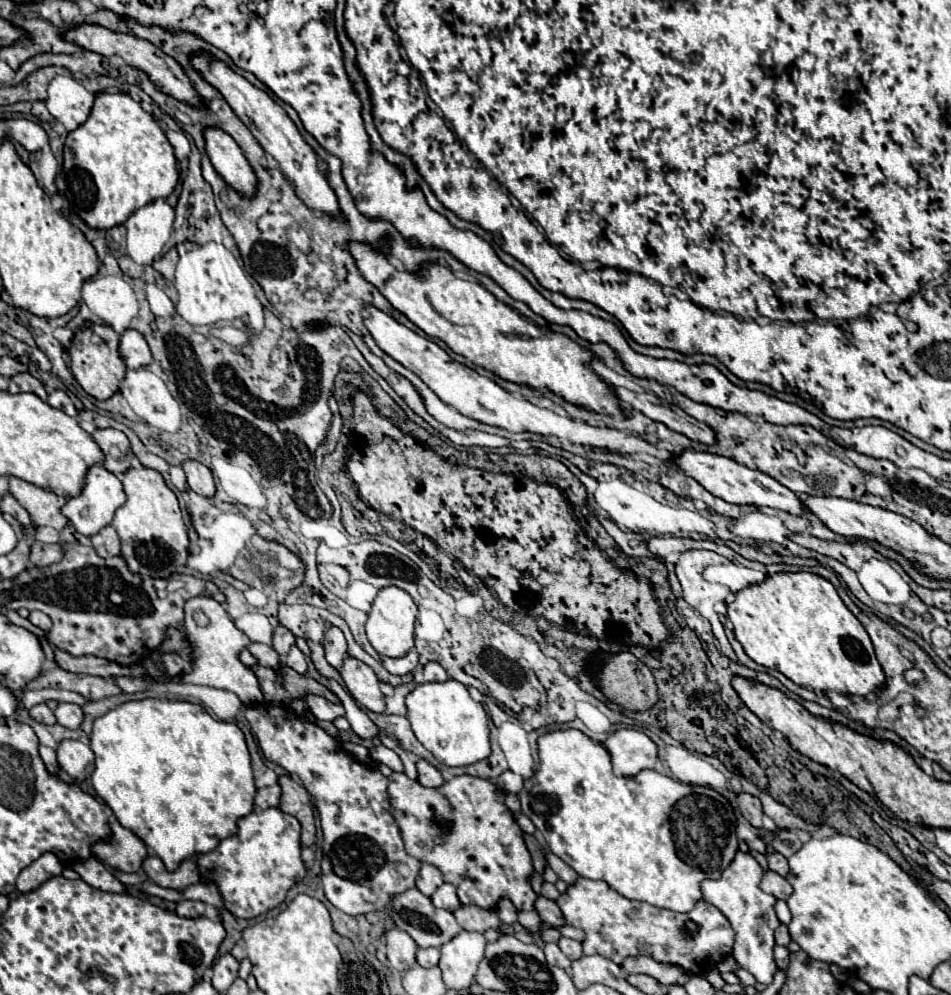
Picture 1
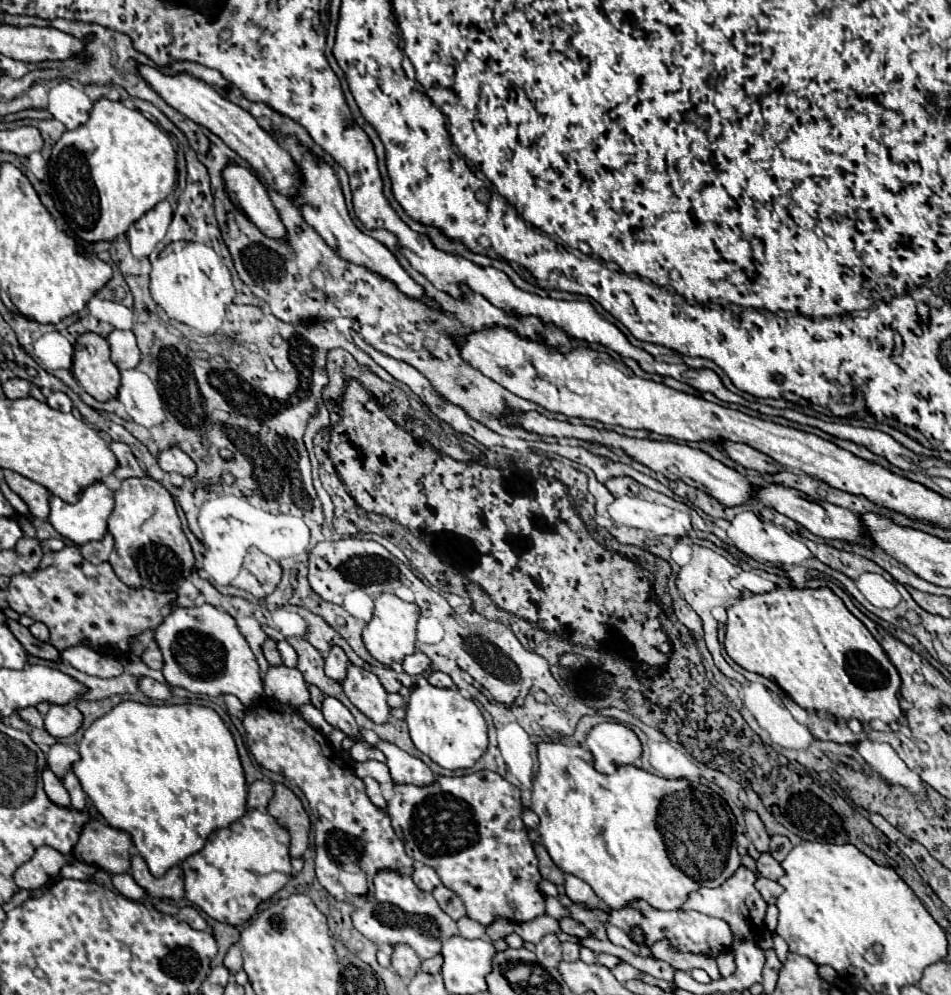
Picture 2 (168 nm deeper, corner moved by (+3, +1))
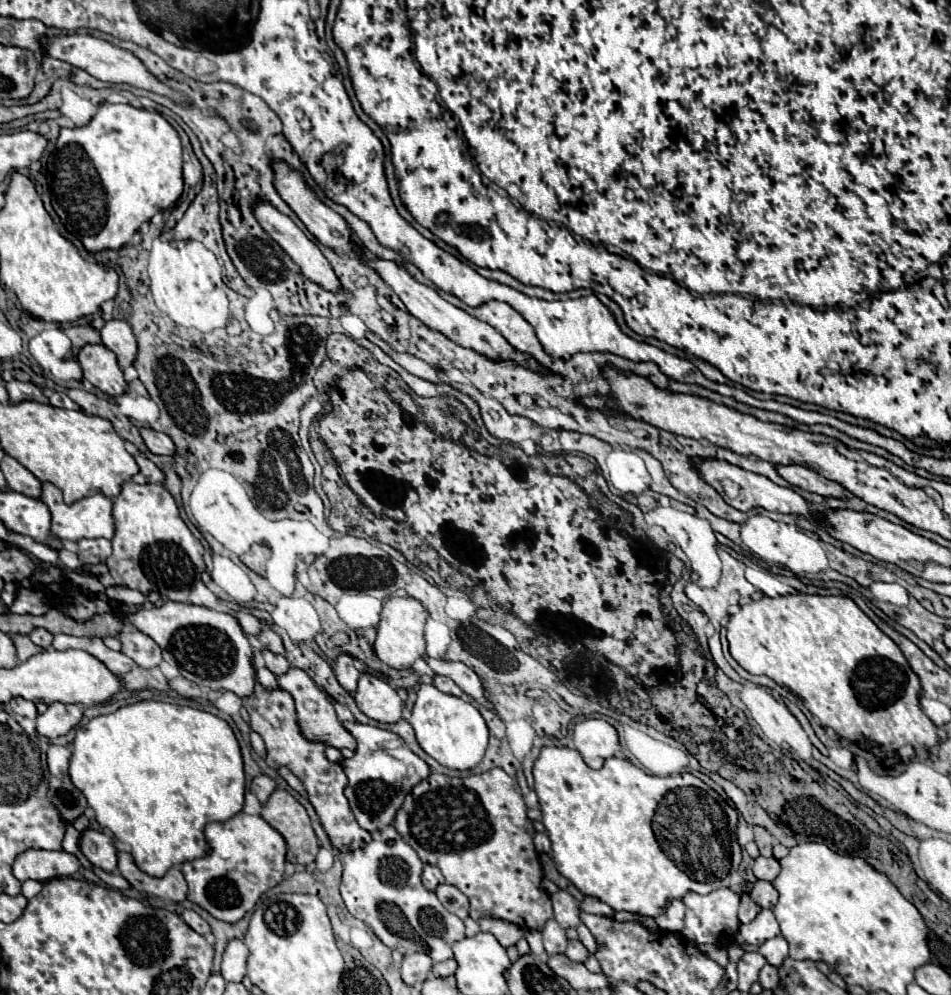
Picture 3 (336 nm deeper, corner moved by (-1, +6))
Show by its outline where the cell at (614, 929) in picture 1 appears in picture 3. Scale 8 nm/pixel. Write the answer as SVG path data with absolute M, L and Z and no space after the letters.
M721 888L721 890L715 890L711 894L695 894L695 892L689 892L685 896L685 904L687 904L687 914L685 914L685 926L681 930L681 934L693 942L693 944L715 944L715 946L723 946L727 948L735 936L737 936L737 930L741 926L739 918L737 918L737 910L739 910L739 896L729 890L729 888Z

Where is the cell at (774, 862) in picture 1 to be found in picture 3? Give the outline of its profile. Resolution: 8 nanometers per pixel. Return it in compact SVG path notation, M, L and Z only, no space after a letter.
M759 856L753 864L753 872L759 880L767 880L767 882L773 882L777 878L777 874L781 872L781 866L779 862L771 856L771 858L765 858L765 856Z

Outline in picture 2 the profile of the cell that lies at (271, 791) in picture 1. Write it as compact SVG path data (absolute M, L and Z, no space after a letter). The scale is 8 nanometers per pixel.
M255 781L249 785L249 793L247 793L247 805L251 809L257 811L267 811L267 803L273 797L273 785L265 783L265 781Z

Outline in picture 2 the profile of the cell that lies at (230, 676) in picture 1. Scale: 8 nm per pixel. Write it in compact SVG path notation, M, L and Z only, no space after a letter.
M207 603L203 607L173 609L163 623L153 629L153 637L163 653L163 675L169 685L211 697L231 693L245 707L265 697L255 655L235 619L223 609Z

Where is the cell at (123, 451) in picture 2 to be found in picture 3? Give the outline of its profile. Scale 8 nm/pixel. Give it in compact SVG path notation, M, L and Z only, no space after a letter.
M143 454L135 456L137 464L139 464L139 474L135 474L131 480L137 484L145 484L145 482L163 482L163 472Z

